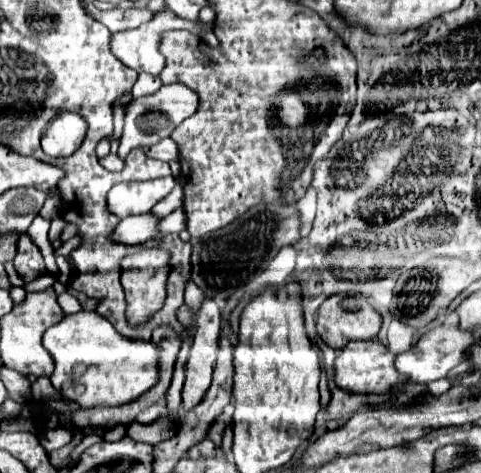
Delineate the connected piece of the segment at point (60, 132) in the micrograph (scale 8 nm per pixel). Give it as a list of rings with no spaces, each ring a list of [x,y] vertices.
[[[61,113],[43,131],[41,147],[51,157],[69,157],[87,135],[87,121],[79,113]]]

